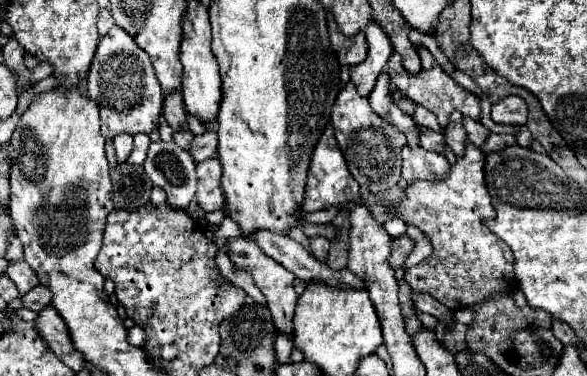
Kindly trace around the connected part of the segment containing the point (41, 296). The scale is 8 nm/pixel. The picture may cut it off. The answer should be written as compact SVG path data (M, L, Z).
M37 285L27 295L23 295L21 301L23 301L23 307L27 307L31 311L41 311L47 305L51 305L51 291L43 285Z

